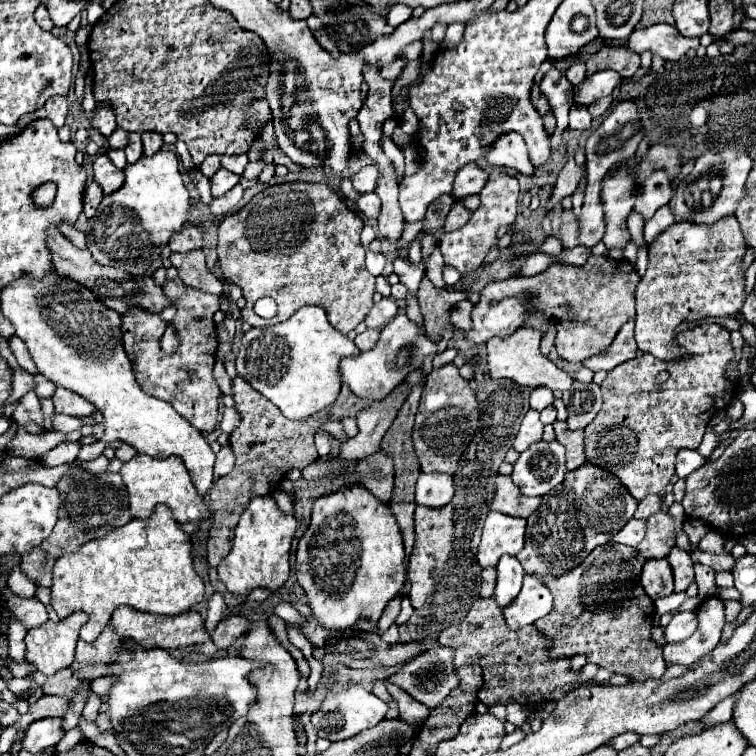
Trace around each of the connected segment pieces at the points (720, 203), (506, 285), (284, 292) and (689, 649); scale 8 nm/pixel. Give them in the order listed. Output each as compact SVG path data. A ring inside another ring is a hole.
M725 148L721 152L705 152L697 158L691 174L681 182L671 198L669 206L677 222L695 222L695 224L713 224L723 216L733 214L741 196L745 196L745 182L751 172L751 158L745 152Z
M591 254L583 266L549 264L545 272L531 278L513 276L501 282L489 282L473 308L473 330L465 332L465 338L485 344L493 336L511 336L531 312L541 312L555 324L557 354L569 362L583 362L609 348L619 328L635 316L635 288L639 281L637 270L627 260Z
M289 182L269 186L253 196L241 210L225 216L219 226L217 254L223 278L243 288L247 306L241 310L241 318L253 328L263 328L289 320L301 306L315 304L325 308L328 320L336 330L343 334L351 332L369 314L375 292L375 276L365 268L365 248L359 240L361 230L363 220L345 206L329 184L323 182ZM263 296L271 296L279 306L277 316L271 320L259 318L253 312L253 304Z
M711 596L701 602L697 608L697 618L699 626L683 642L677 644L665 644L663 648L663 658L667 664L693 664L701 656L709 654L721 638L721 630L725 626L725 612L723 612L723 600L717 596Z

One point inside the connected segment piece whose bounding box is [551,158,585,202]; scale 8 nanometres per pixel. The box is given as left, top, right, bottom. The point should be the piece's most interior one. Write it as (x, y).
(569, 178)

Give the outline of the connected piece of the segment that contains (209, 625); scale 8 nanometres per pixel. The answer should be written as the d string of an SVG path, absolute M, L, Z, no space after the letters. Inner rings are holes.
M214 592L208 603L208 614L204 623L206 630L211 633L227 612L222 594Z

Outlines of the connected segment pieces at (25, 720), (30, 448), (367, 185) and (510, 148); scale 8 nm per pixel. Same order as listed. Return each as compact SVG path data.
M41 696L35 704L31 704L29 712L15 722L15 728L25 730L37 718L47 716L65 716L65 708L69 708L69 698L55 698L55 696Z
M19 426L19 432L13 438L13 442L7 446L7 452L9 454L13 452L15 456L25 456L25 458L41 458L45 452L53 450L61 442L65 442L65 436L61 432L47 432L43 436L35 436L25 432L25 428Z
M373 162L363 166L361 172L357 172L351 180L359 192L373 192L377 186L377 166Z
M515 132L501 136L493 144L493 148L487 154L487 162L495 164L495 166L515 168L523 176L533 176L535 170L537 170L529 160L529 150L527 150L523 138L519 134L515 134Z

